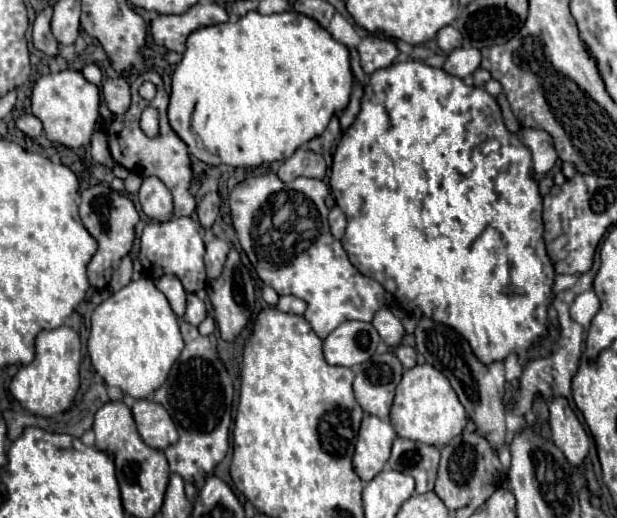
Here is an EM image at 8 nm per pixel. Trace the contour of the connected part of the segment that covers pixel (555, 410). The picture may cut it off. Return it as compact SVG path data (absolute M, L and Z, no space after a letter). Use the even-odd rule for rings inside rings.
M553 397L549 401L549 425L553 441L565 453L567 461L581 465L589 453L589 439L565 397Z

